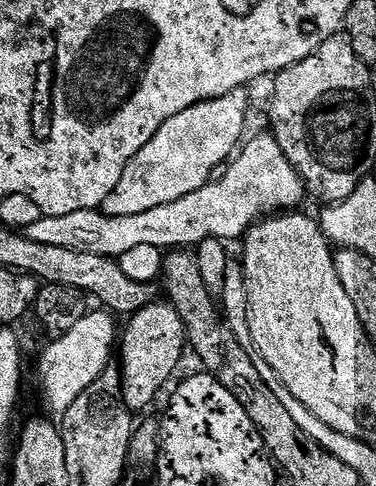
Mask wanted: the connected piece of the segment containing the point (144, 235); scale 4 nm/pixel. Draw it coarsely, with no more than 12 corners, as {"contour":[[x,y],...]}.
{"contour":[[265,131],[213,181],[139,215],[42,215],[35,243],[119,259],[232,243],[305,182]]}

